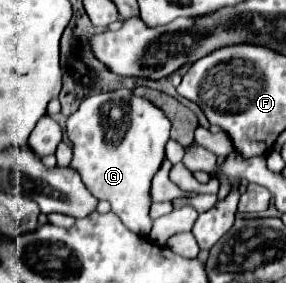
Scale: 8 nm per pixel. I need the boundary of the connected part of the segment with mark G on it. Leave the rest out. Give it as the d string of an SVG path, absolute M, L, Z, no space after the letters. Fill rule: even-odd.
M111 91L91 95L81 103L79 111L69 117L67 135L73 143L71 167L81 173L83 183L97 199L107 199L111 203L111 209L115 211L115 215L119 215L125 227L129 227L137 235L147 235L151 229L149 187L153 175L165 159L165 143L169 139L171 125L157 105L153 105L145 97L129 93L131 91ZM121 99L129 101L125 135L105 135L103 107L109 107L109 101Z

